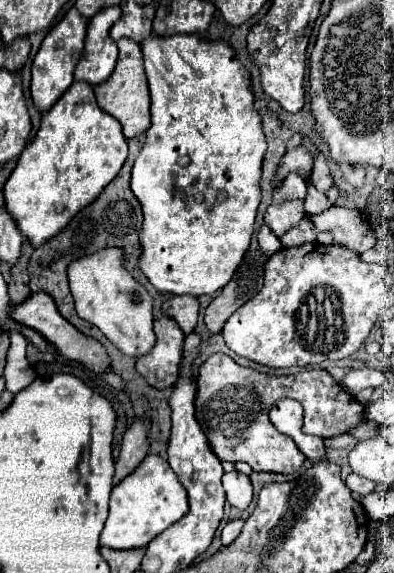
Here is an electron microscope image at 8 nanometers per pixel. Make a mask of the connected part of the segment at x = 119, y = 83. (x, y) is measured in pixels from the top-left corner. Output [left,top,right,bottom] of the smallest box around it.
[93,38,151,138]

